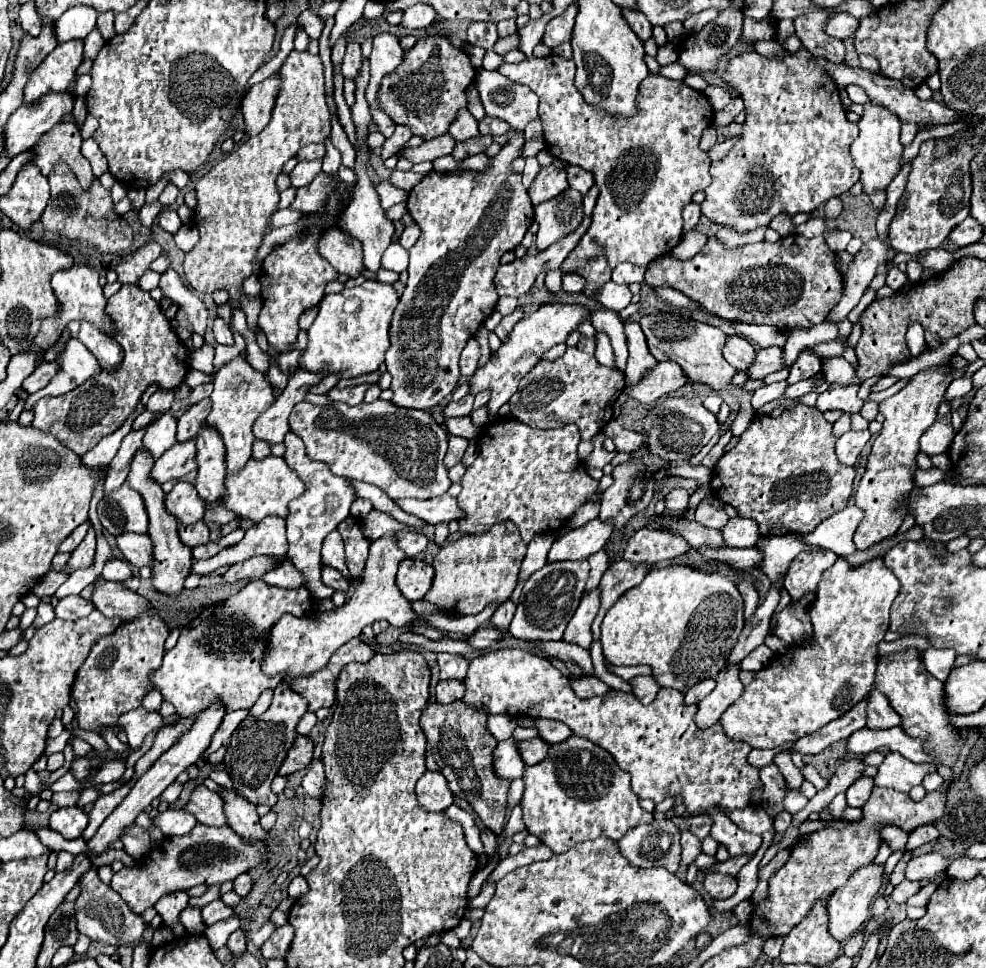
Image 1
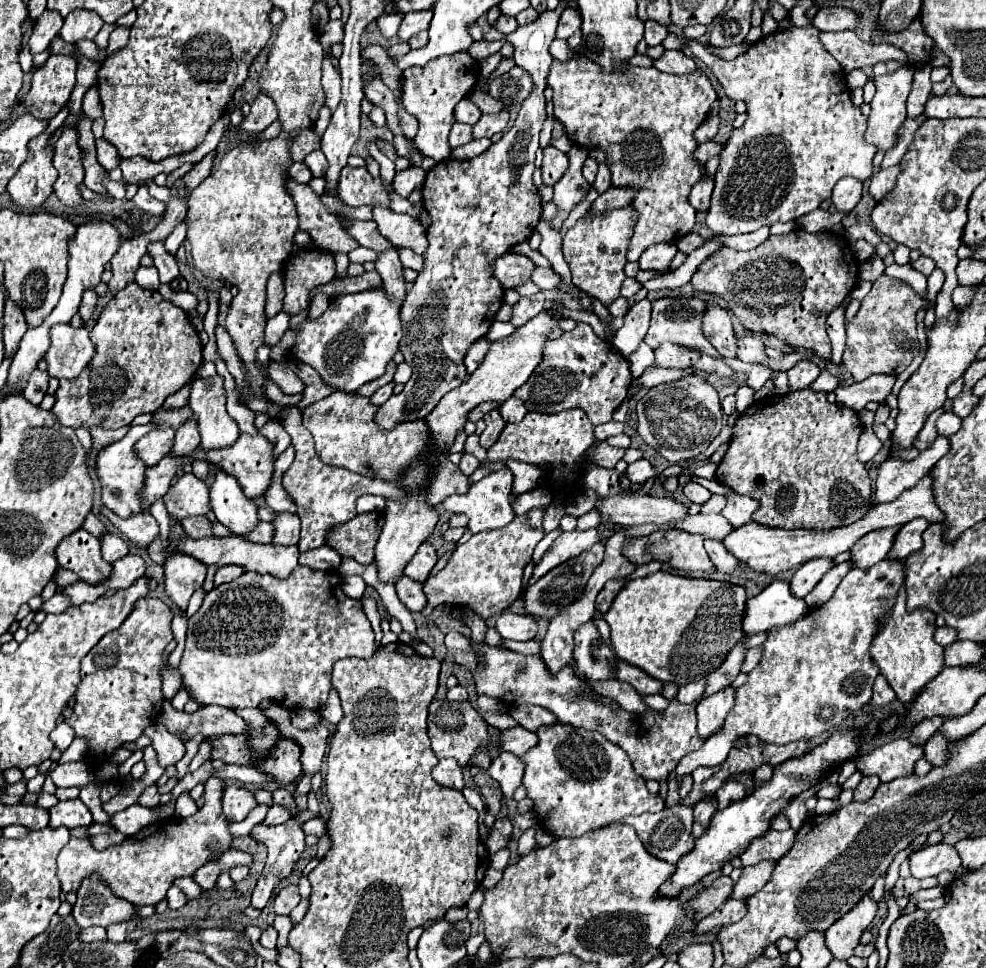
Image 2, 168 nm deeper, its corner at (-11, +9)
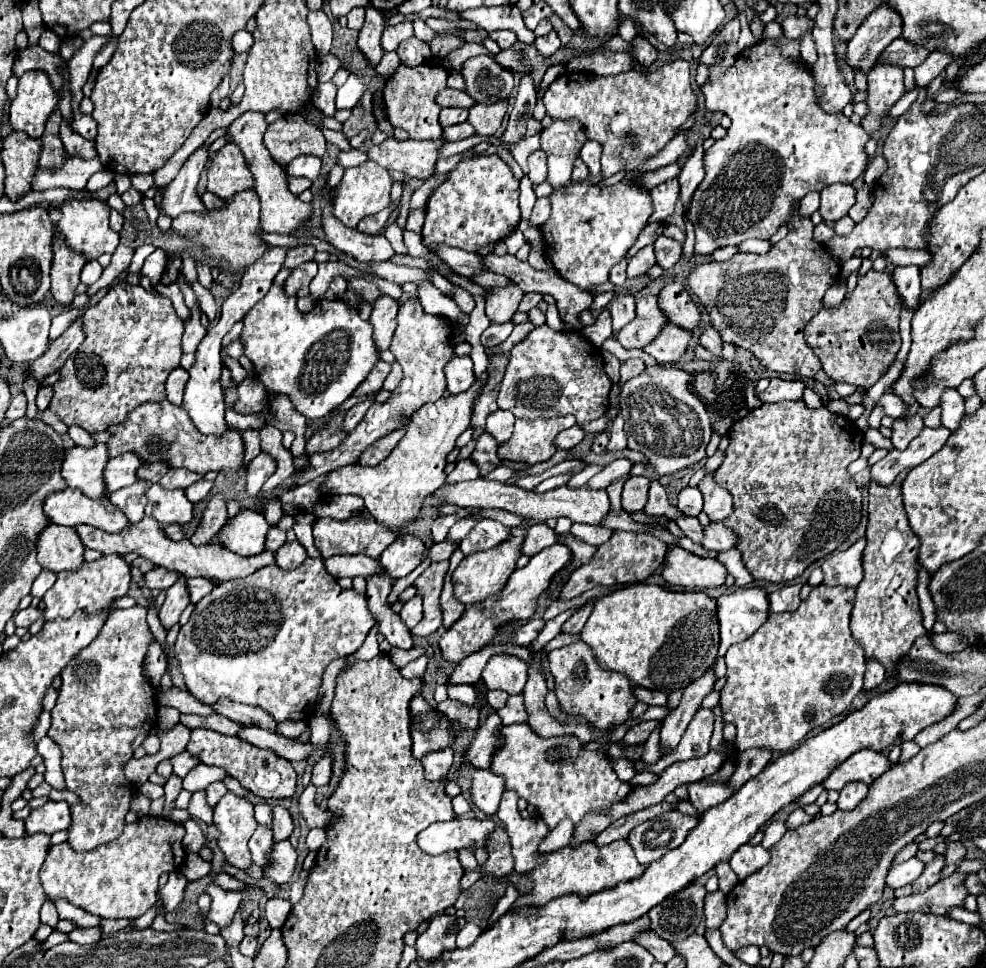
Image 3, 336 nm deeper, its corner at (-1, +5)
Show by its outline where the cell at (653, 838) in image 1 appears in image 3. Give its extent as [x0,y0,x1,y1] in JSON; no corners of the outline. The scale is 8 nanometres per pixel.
[628,812,700,866]

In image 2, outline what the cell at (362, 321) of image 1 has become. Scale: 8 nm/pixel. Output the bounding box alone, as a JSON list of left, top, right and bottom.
[290,286,402,392]

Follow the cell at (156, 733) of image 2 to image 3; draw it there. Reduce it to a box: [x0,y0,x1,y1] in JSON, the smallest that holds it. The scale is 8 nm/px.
[172,752,200,778]

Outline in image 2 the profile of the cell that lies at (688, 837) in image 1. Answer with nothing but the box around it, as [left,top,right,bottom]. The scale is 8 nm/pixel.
[694,800,716,828]

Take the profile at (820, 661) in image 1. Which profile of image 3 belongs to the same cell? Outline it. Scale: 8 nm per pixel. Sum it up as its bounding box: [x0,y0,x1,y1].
[722,586,866,752]

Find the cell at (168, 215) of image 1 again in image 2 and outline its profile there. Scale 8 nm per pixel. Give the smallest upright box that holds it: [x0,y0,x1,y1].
[132,184,166,216]

